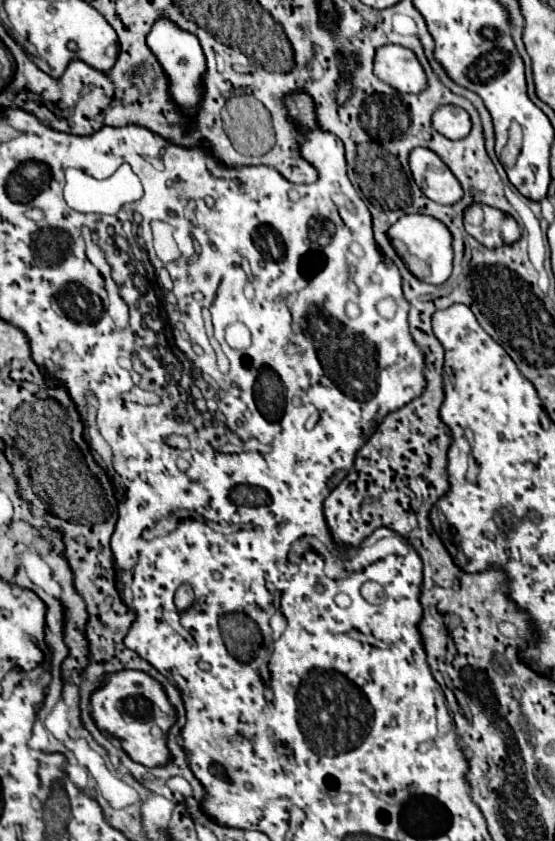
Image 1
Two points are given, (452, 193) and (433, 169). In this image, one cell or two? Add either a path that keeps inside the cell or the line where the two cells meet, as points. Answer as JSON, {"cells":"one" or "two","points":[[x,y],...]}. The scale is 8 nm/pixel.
{"cells":"one","points":[[441,183]]}

